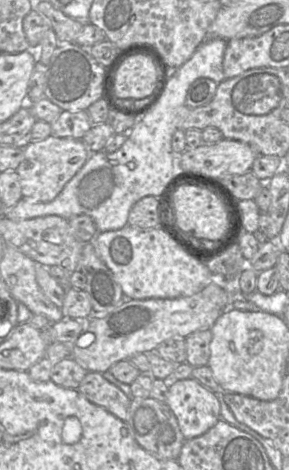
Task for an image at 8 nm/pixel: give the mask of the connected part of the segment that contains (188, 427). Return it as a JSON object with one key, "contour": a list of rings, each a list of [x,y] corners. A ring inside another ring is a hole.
{"contour":[[[193,378],[169,387],[166,404],[174,413],[185,440],[198,437],[220,419],[220,401],[212,390]]]}

